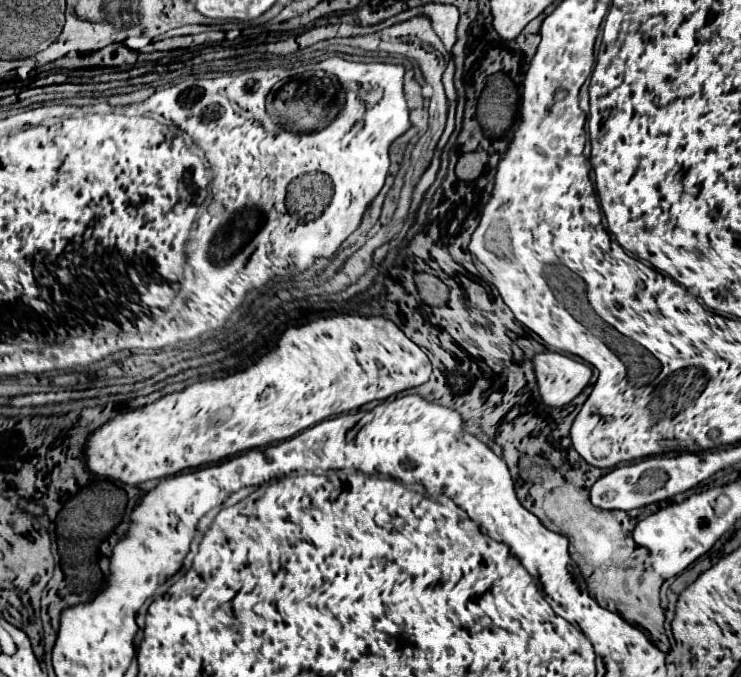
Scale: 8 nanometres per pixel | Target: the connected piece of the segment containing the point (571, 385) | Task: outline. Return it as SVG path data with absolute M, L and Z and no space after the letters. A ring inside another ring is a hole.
M545 351L535 357L535 375L543 401L551 407L563 407L589 383L591 369L563 353Z

